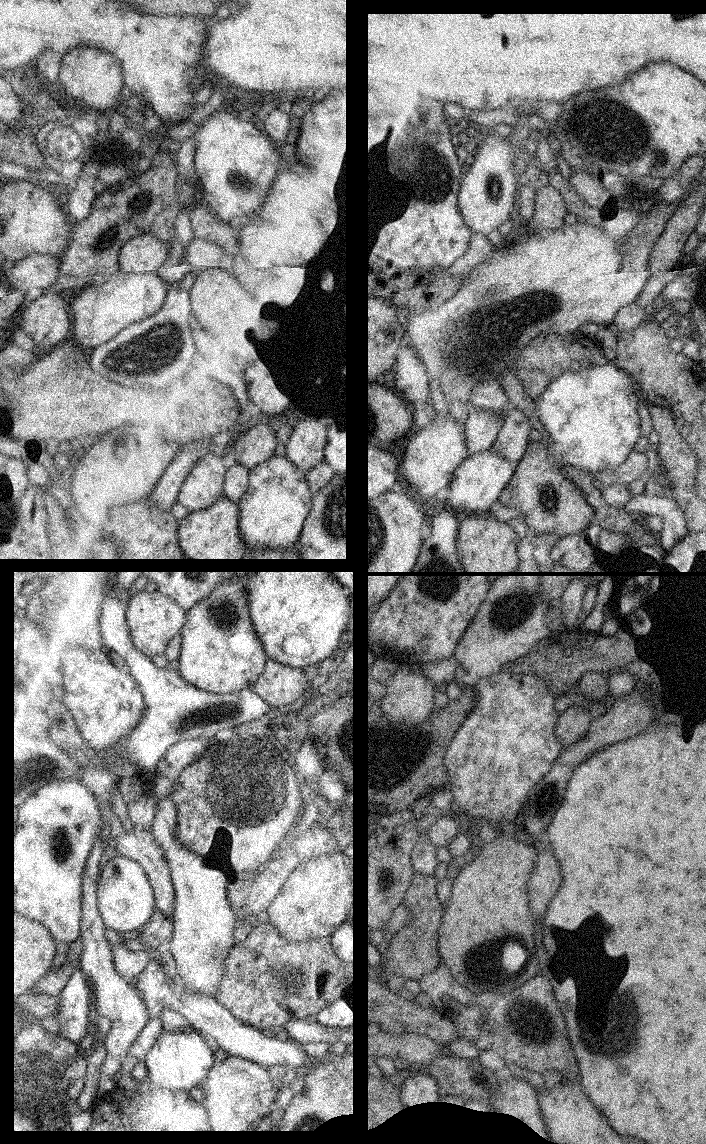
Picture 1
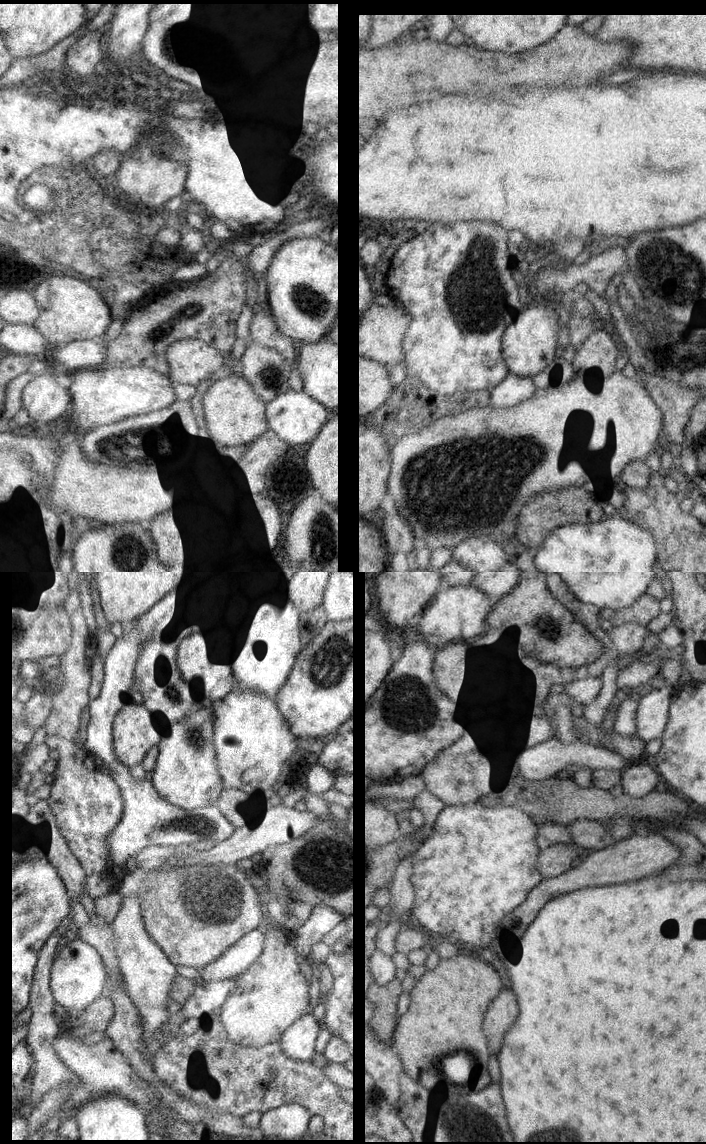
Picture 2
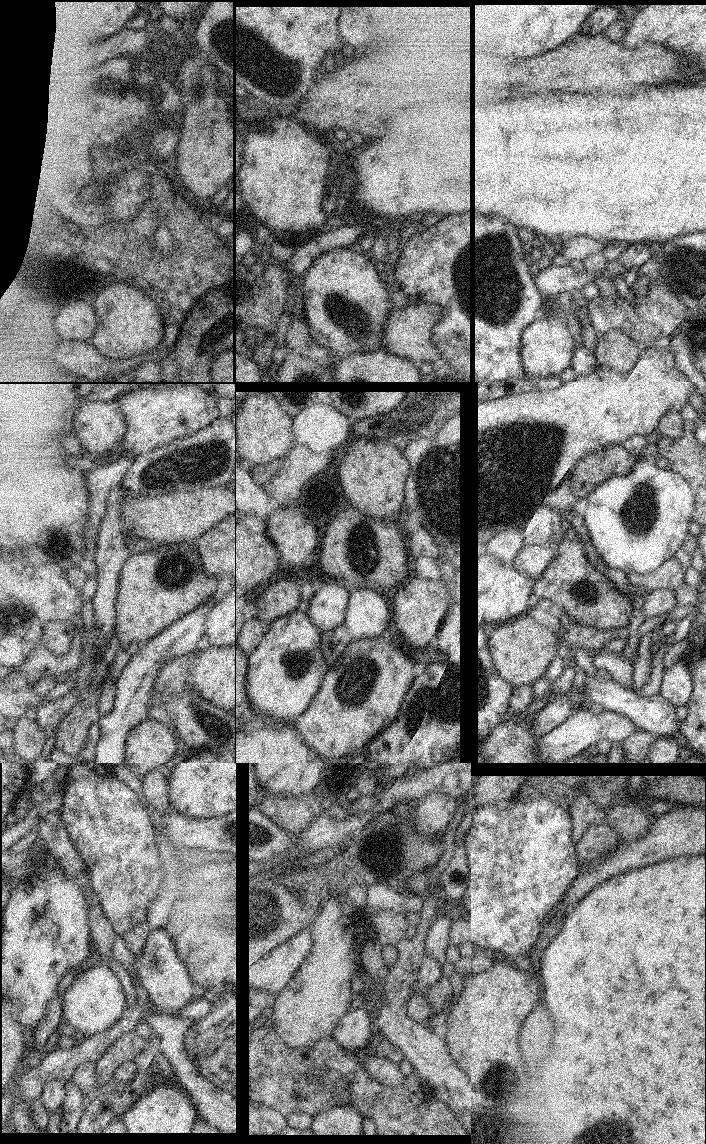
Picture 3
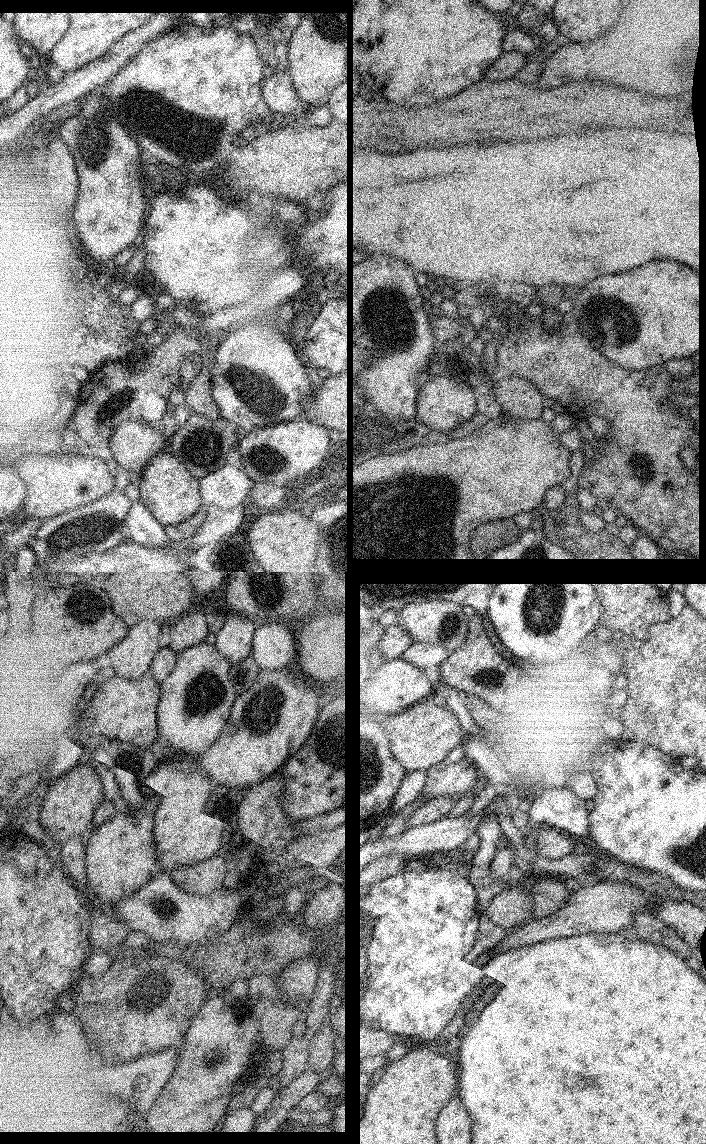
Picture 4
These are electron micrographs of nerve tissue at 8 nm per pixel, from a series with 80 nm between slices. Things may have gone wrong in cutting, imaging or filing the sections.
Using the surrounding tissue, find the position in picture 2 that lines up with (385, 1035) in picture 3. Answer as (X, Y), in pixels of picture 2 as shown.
(336, 1035)

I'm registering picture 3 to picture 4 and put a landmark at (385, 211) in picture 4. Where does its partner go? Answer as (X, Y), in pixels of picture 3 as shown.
(483, 163)

